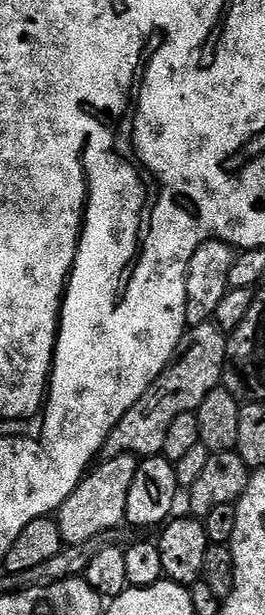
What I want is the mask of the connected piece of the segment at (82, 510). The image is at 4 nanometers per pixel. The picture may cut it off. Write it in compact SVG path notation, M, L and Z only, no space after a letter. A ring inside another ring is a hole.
M120 454L98 461L90 469L55 515L62 543L82 546L87 540L101 538L104 530L113 530L125 522L127 492L131 492L131 480L135 480L138 461L135 454Z

